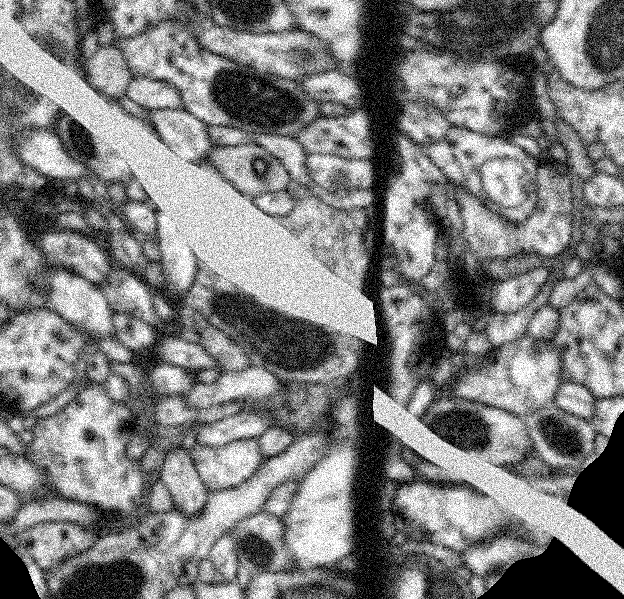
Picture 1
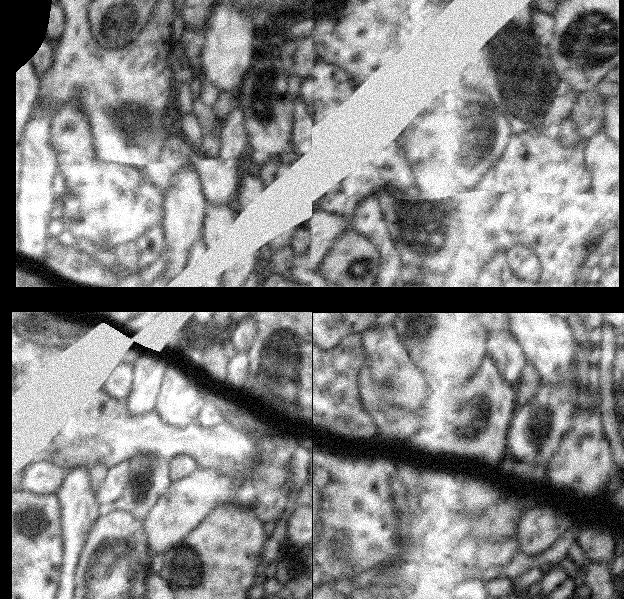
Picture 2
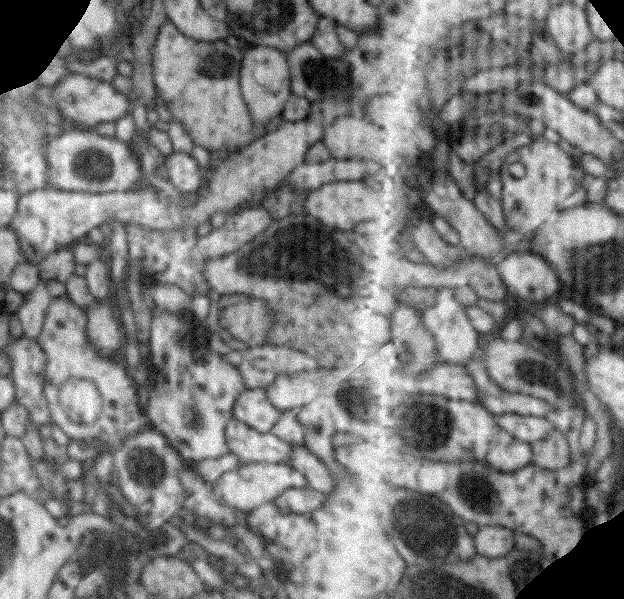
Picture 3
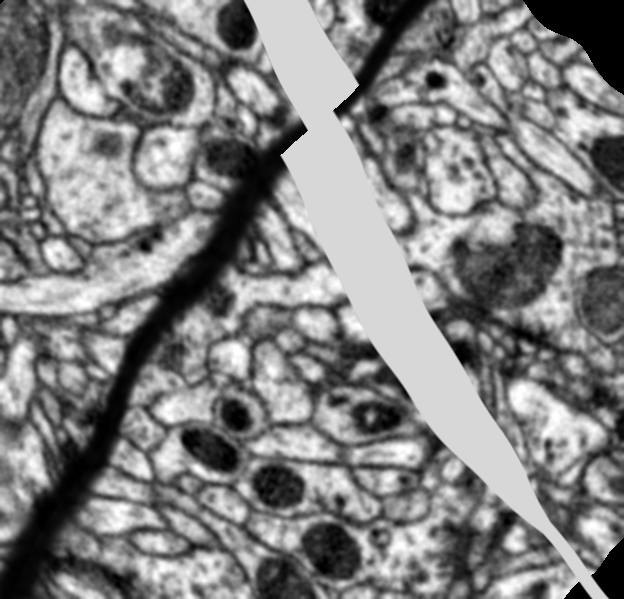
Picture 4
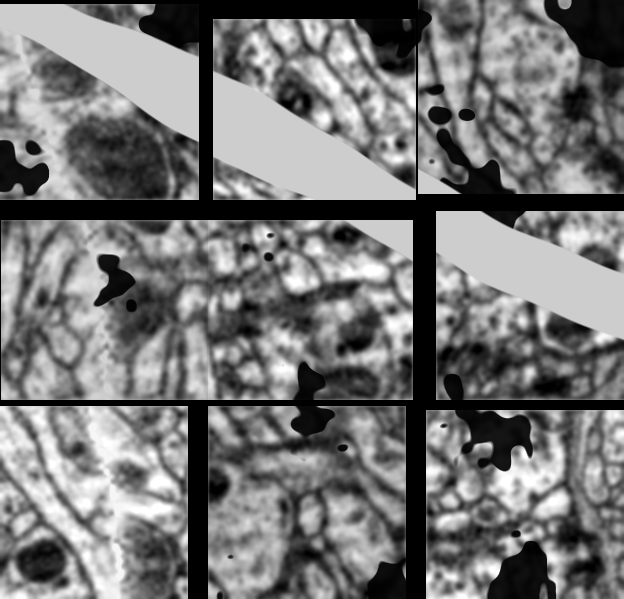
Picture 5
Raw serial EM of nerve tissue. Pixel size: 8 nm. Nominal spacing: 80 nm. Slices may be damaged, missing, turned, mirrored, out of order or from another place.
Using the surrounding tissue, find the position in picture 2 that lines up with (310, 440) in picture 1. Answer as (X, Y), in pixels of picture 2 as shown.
(224, 438)

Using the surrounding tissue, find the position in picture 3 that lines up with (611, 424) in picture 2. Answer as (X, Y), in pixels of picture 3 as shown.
(110, 525)

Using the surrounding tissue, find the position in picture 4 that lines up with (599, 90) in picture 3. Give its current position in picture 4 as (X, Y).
(496, 69)

